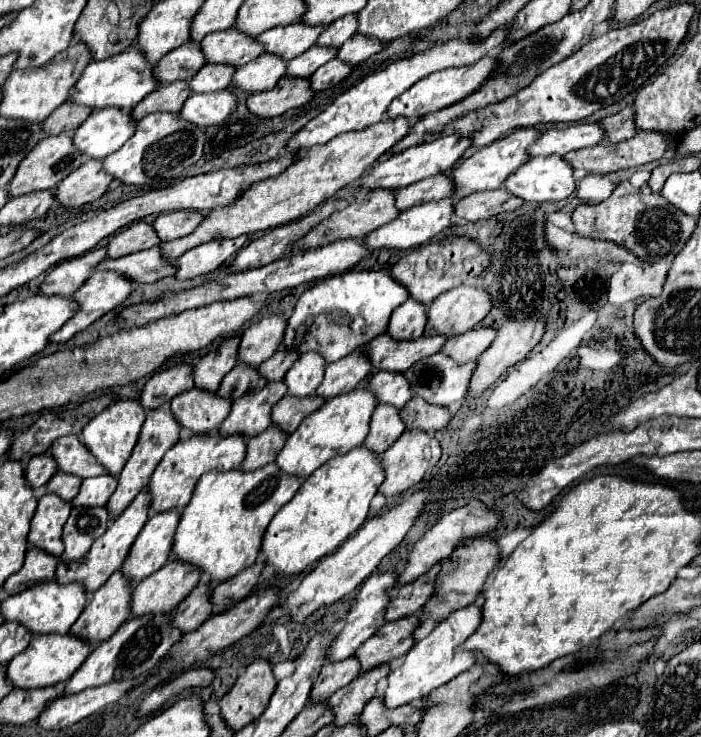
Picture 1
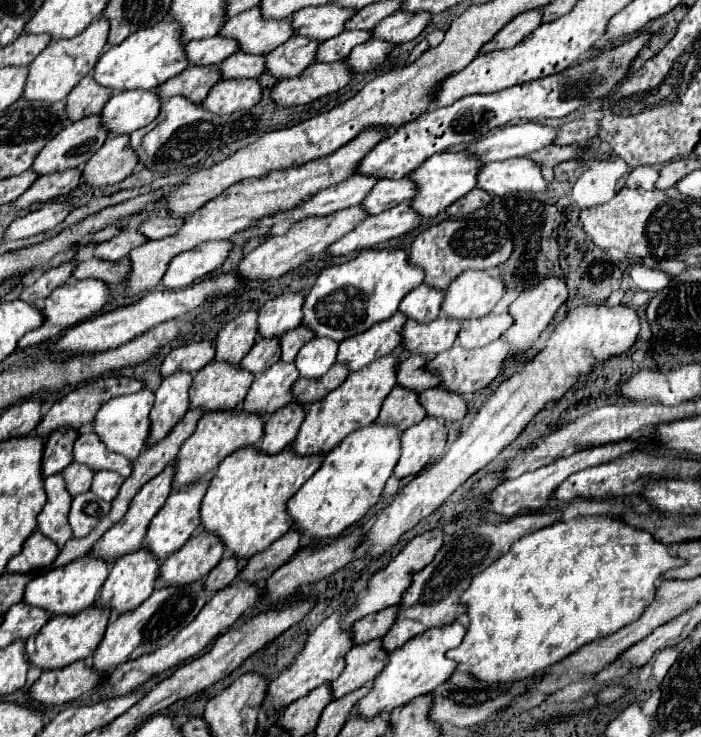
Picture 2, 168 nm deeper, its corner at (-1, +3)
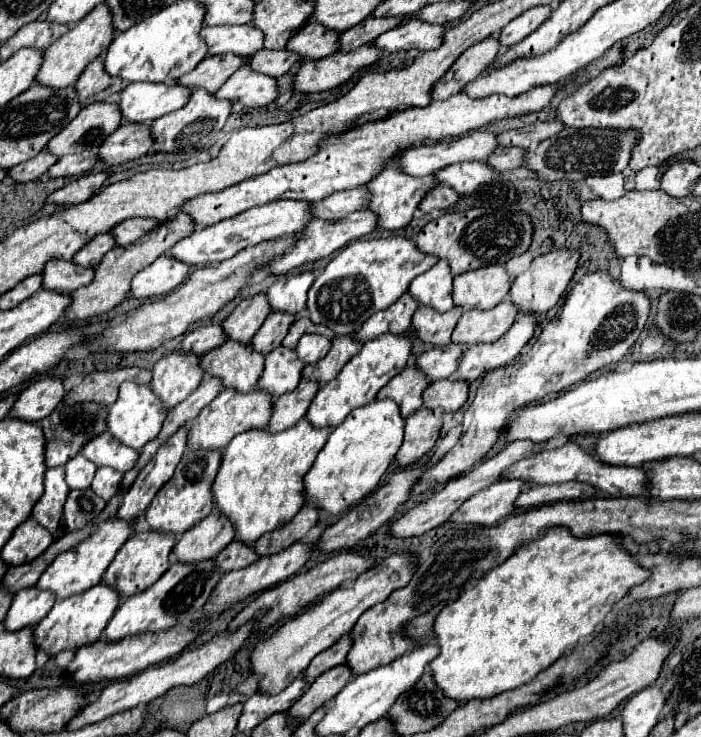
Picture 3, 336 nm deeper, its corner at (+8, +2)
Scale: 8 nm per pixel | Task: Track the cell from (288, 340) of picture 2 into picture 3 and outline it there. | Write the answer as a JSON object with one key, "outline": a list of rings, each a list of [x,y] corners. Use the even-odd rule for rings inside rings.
{"outline":[[[301,315],[301,317],[297,317],[297,321],[291,325],[291,329],[289,329],[287,337],[283,339],[283,345],[285,345],[285,347],[289,347],[289,349],[297,347],[297,341],[299,341],[305,333],[325,333],[325,335],[333,337],[329,329],[325,329],[323,325],[313,325],[313,321],[309,321],[309,317]]]}

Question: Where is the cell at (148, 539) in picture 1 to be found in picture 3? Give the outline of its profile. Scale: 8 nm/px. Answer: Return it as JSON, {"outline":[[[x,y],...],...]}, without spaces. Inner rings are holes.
{"outline":[[[185,451],[175,475],[159,489],[155,499],[151,501],[145,519],[151,529],[163,531],[163,533],[175,533],[177,537],[183,535],[187,529],[191,529],[195,523],[205,519],[213,511],[213,477],[217,477],[217,469],[221,465],[221,453],[189,453]]]}

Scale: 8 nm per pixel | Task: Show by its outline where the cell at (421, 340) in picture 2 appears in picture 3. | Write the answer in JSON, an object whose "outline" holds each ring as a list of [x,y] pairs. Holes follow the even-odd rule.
{"outline":[[[421,305],[413,315],[413,327],[421,341],[443,347],[443,345],[451,343],[451,333],[453,333],[461,313],[463,313],[463,309],[457,309],[457,307],[453,307],[447,313],[437,313],[435,309]]]}

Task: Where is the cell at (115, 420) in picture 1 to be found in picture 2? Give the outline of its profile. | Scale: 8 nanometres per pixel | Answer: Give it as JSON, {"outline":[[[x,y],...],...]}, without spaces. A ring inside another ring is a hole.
{"outline":[[[140,390],[134,394],[126,394],[126,396],[118,396],[110,402],[106,402],[96,418],[94,418],[94,432],[98,434],[98,438],[104,442],[104,446],[110,452],[122,454],[128,460],[136,460],[138,454],[142,452],[146,438],[148,438],[148,430],[150,430],[150,408],[154,404],[154,392],[152,390]]]}

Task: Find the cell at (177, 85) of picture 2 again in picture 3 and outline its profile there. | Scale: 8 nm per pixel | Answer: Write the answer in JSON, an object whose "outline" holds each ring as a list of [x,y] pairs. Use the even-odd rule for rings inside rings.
{"outline":[[[235,53],[209,55],[191,73],[181,77],[179,83],[187,85],[191,89],[203,87],[209,93],[215,93],[225,83],[225,79],[229,79],[239,67],[243,67],[247,63],[249,63],[249,57],[241,57]]]}

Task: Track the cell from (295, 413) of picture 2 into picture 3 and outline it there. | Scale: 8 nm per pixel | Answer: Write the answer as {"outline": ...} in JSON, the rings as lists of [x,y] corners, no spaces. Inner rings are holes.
{"outline":[[[301,379],[293,391],[277,397],[273,403],[273,417],[269,423],[269,431],[281,433],[281,431],[293,427],[307,413],[319,387],[321,385],[317,385],[317,381],[303,381]]]}

